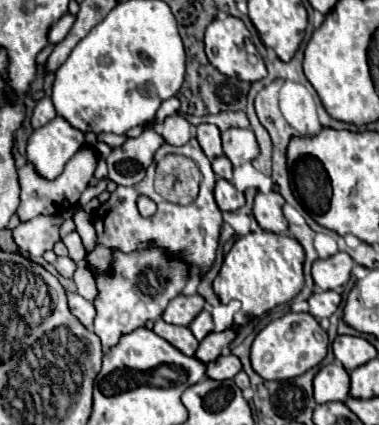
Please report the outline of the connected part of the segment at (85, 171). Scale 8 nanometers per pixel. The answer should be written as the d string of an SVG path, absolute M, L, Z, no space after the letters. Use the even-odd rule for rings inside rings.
M82 146L82 148L74 154L74 158L66 164L64 172L62 172L56 180L52 180L52 182L40 178L30 164L22 166L22 168L18 170L18 178L20 178L20 188L22 188L22 192L20 192L20 206L18 206L18 210L16 210L20 222L28 222L30 218L36 218L36 216L40 216L40 214L50 214L50 216L62 214L62 212L74 208L74 206L78 204L78 200L80 200L80 194L84 192L84 188L88 186L88 182L90 182L92 176L94 176L96 160L98 160L98 158L96 158L96 152L94 152L90 146Z

